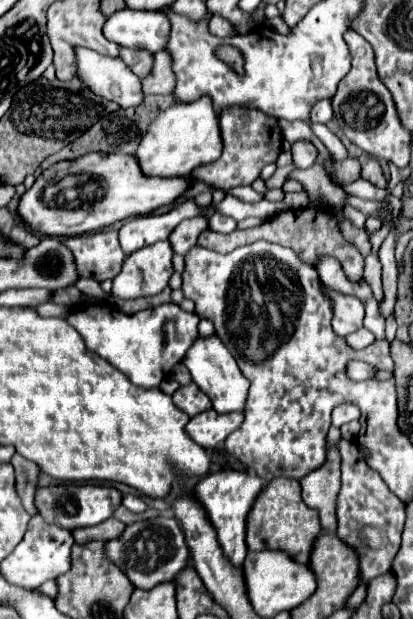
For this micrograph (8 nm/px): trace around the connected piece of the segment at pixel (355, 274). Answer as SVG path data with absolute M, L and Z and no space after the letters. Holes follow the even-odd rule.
M286 210L286 212L280 212L278 216L272 216L268 222L264 222L260 226L254 226L254 228L248 228L248 230L234 230L230 234L221 234L208 228L198 236L196 246L208 248L208 250L214 250L214 252L220 252L220 254L228 254L234 248L244 246L244 244L252 244L256 240L268 240L268 242L276 242L280 246L288 247L296 253L296 256L300 256L300 260L304 260L306 264L312 264L312 266L318 264L320 257L324 255L332 256L340 262L342 270L346 272L346 278L350 282L358 282L362 278L362 272L364 272L362 254L358 252L358 248L354 244L346 242L334 214L318 214L318 212L302 212L300 214L300 210L298 212L296 210ZM306 218L312 218L313 222L304 222Z

